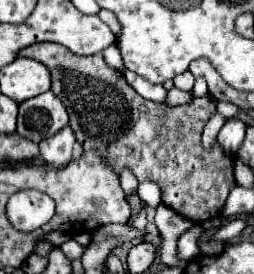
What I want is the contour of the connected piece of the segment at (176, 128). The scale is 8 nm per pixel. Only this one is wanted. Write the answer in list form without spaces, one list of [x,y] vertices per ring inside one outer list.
[[[36,43],[22,49],[18,55],[36,59],[48,67],[52,75],[52,91],[54,95],[58,95],[58,99],[62,99],[70,115],[70,127],[76,135],[76,141],[84,147],[84,151],[92,151],[92,149],[98,151],[102,159],[106,159],[108,167],[116,171],[116,175],[120,175],[124,169],[130,169],[138,181],[154,181],[162,191],[162,203],[194,223],[204,223],[218,217],[236,181],[232,173],[234,159],[224,155],[220,145],[214,145],[214,149],[206,151],[200,143],[204,123],[216,113],[216,101],[210,95],[200,99],[194,97],[190,105],[166,107],[138,95],[128,85],[128,81],[122,77],[120,71],[106,65],[104,53],[78,57],[70,49],[58,43]]]

